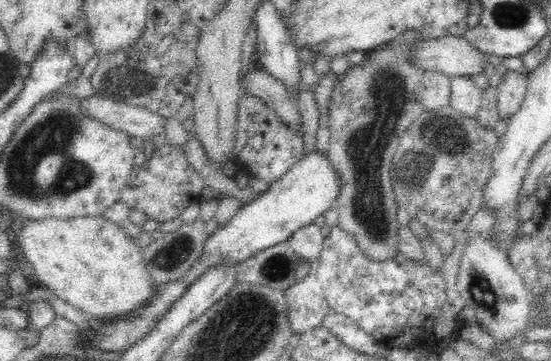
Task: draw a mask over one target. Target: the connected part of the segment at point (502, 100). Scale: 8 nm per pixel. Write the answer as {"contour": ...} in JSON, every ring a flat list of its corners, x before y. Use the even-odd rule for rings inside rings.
{"contour":[[507,69,497,87,498,111,501,119,510,119,519,110,526,96,527,84,527,76]]}

